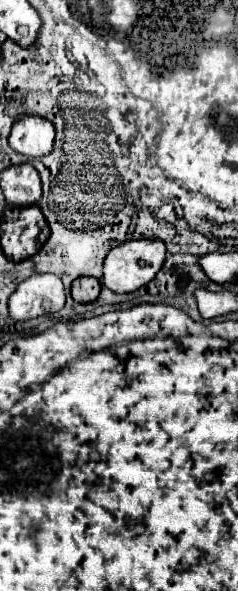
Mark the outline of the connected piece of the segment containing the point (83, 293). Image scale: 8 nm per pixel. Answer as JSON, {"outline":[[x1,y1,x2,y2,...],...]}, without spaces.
{"outline":[[86,276,76,278,72,282,72,298,76,302,82,302,82,304,94,302,98,298,98,294,100,294,100,288,102,286,100,286,98,278,86,278]]}

